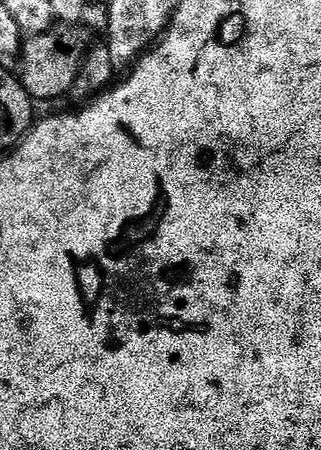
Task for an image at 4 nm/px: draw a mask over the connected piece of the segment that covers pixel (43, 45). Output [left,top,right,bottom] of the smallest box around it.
[18,23,93,101]

